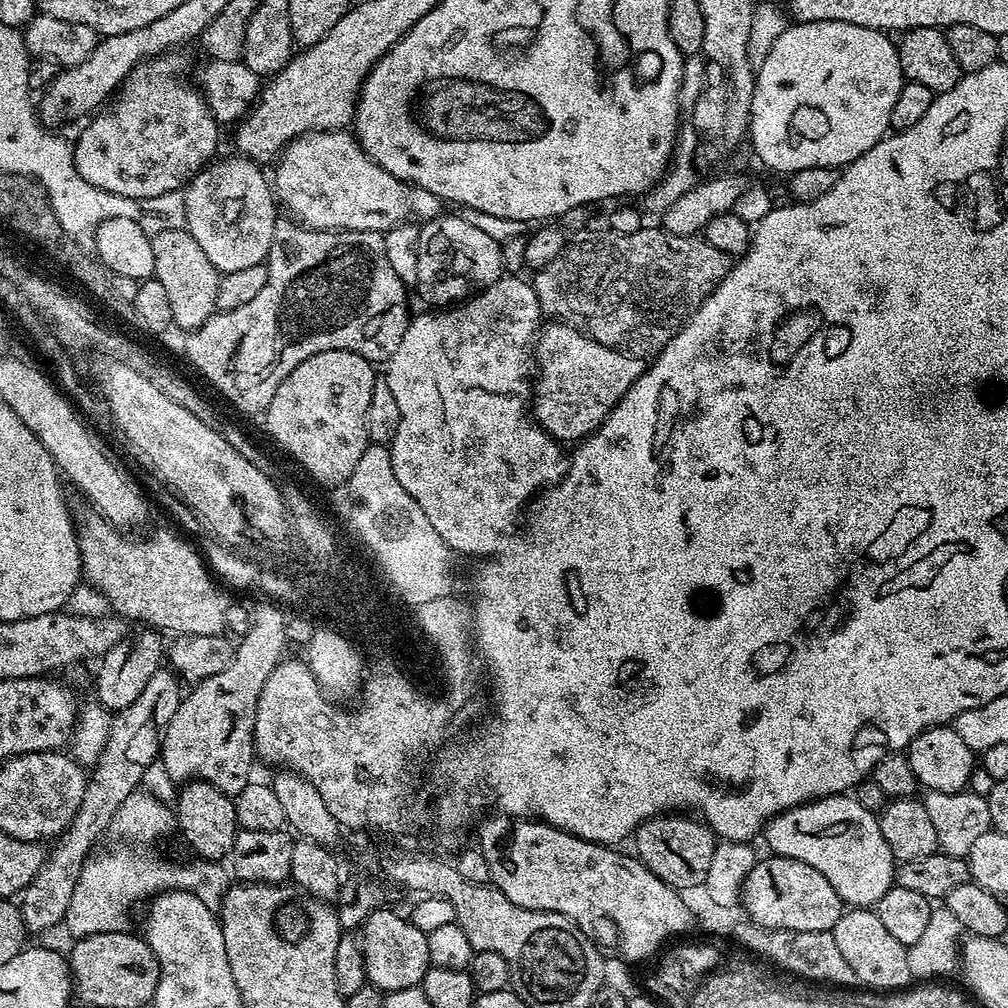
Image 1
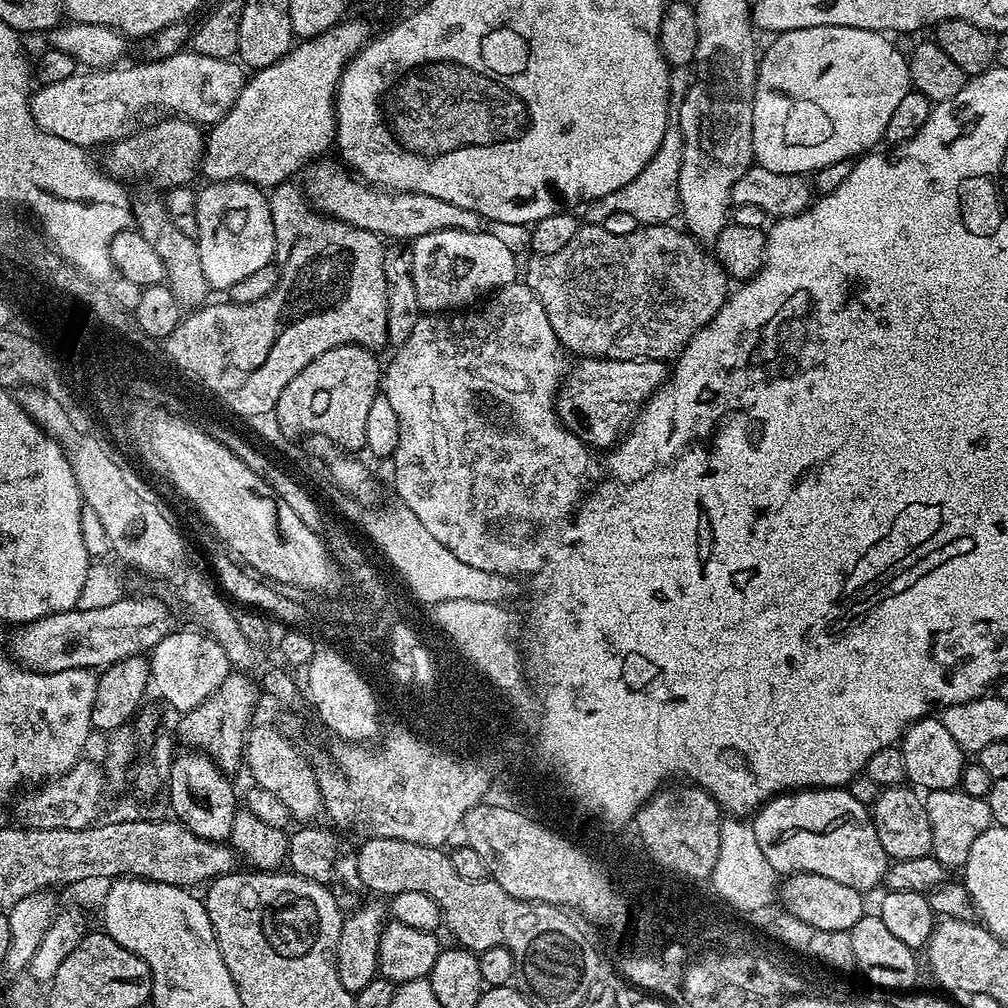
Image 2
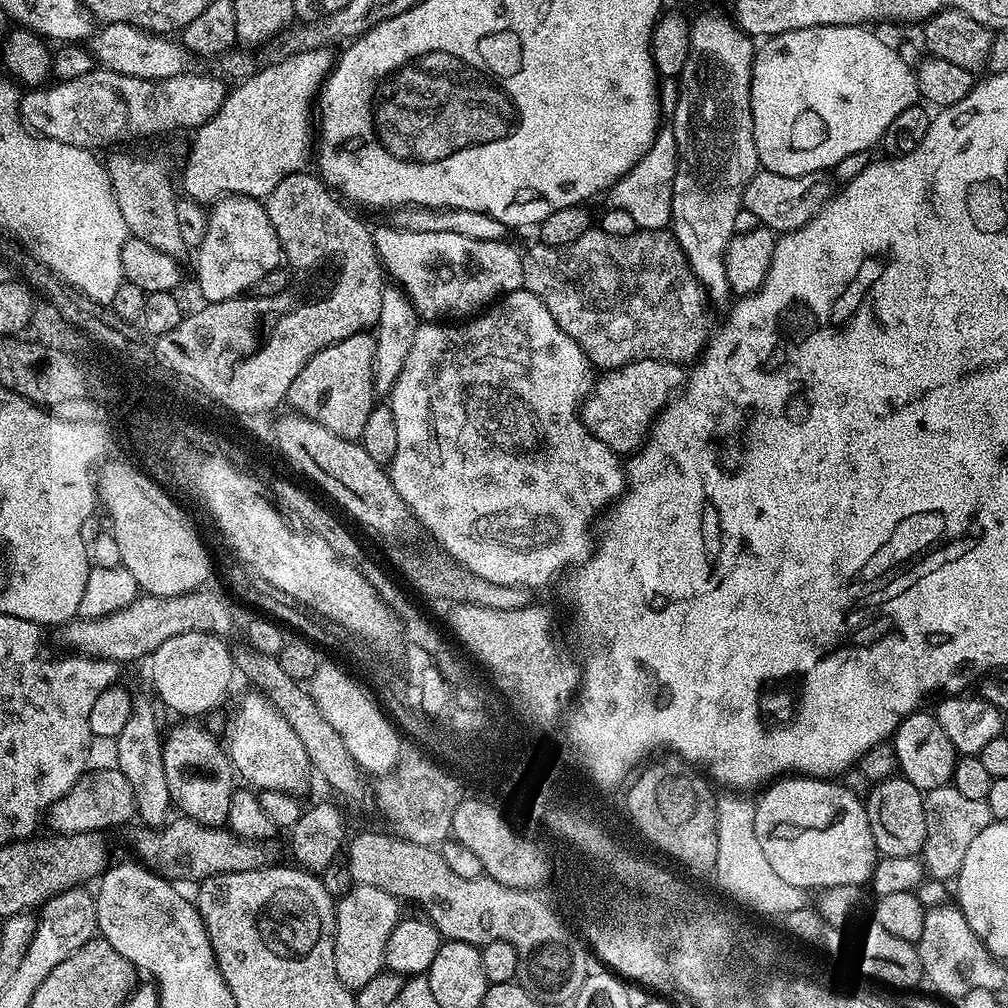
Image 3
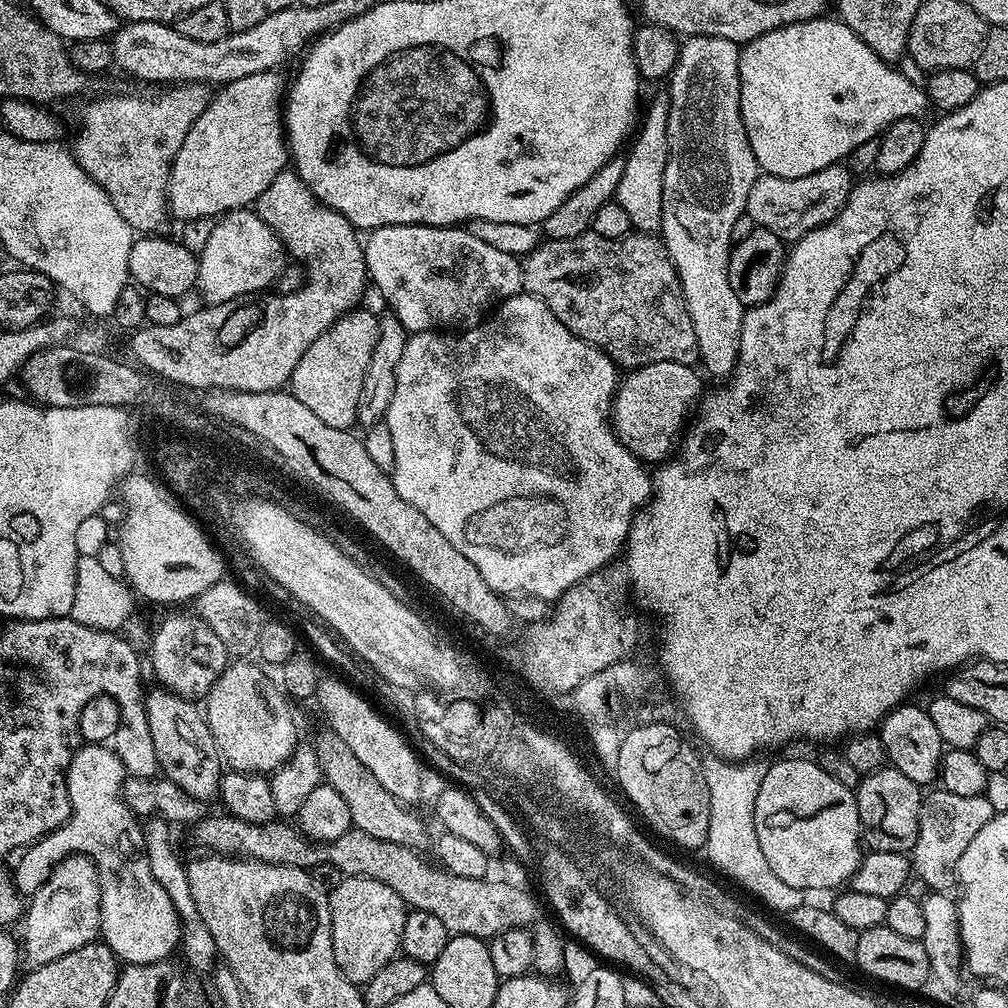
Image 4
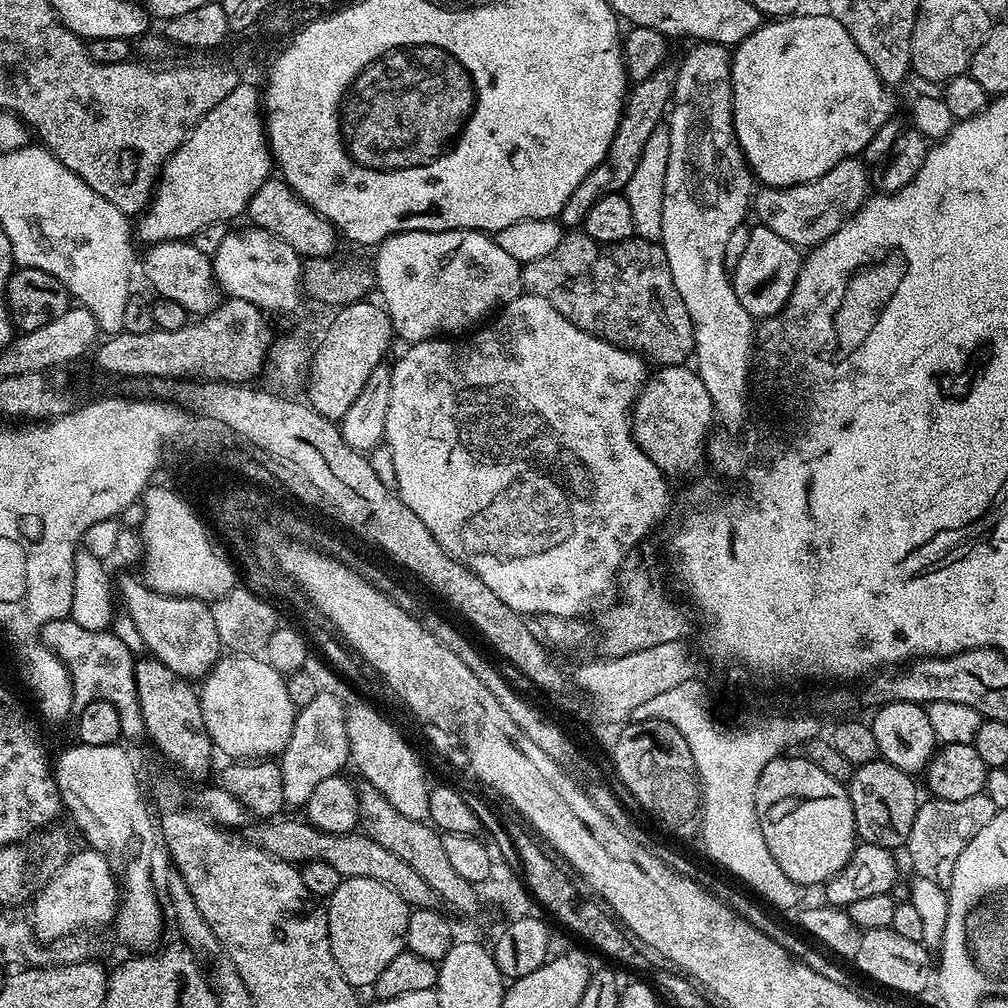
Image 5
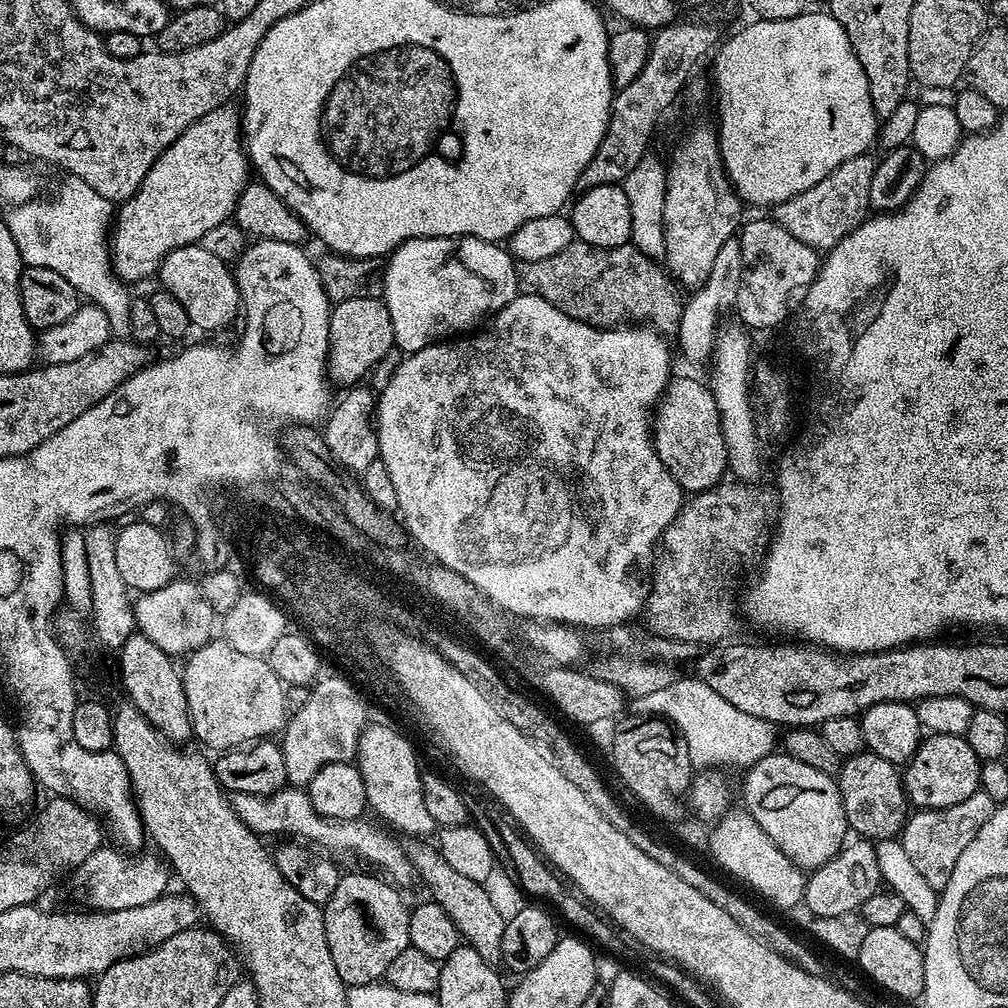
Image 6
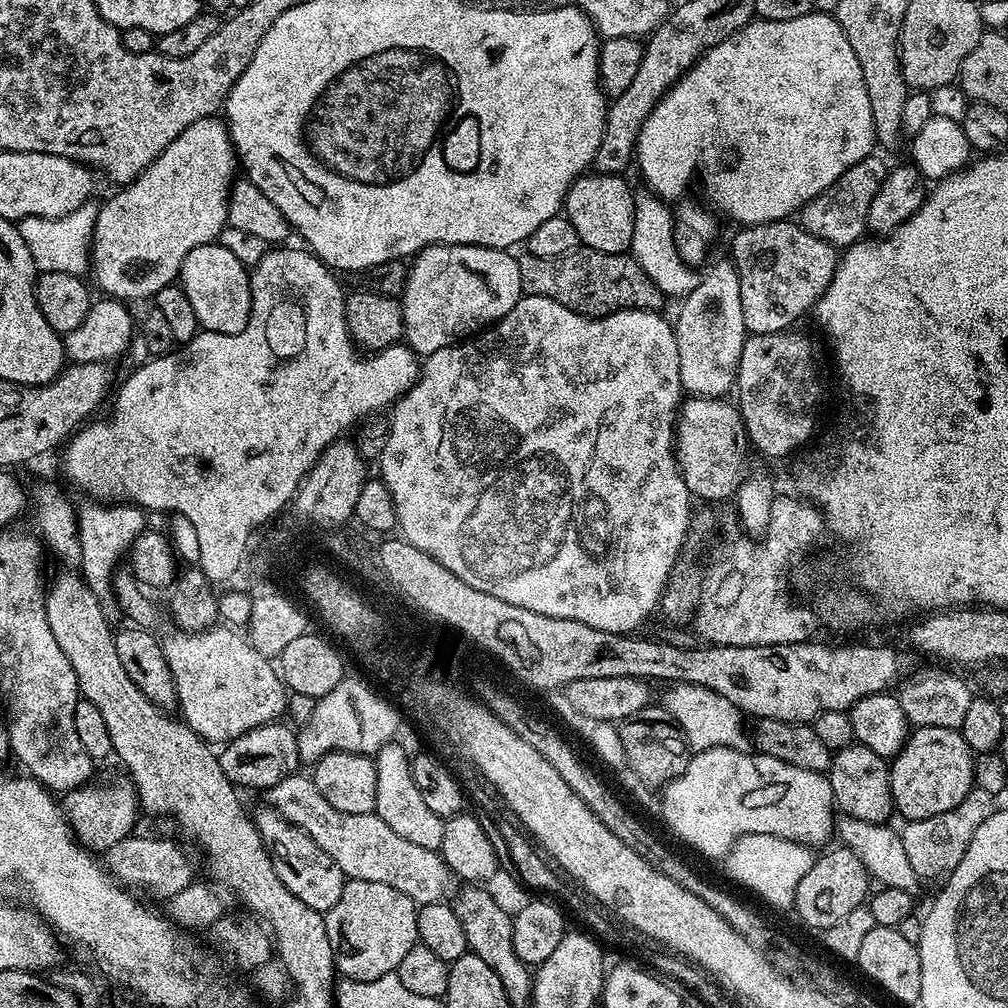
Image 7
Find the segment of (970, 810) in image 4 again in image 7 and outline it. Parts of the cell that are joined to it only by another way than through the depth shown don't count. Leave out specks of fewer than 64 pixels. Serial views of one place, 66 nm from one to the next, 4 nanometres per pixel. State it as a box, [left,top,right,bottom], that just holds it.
[900,786,998,885]

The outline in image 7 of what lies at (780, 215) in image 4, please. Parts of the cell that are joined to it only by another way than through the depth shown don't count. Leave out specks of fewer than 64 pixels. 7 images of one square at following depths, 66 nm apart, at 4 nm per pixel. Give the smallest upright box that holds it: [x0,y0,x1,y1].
[798,154,890,250]

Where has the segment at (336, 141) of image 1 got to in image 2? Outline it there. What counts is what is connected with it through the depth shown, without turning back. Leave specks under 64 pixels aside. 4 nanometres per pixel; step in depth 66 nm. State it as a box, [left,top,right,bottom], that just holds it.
[302,158,485,242]

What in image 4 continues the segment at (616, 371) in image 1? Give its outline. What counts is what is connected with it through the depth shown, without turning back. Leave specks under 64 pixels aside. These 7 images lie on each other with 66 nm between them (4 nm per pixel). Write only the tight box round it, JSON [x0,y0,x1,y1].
[610,362,702,466]

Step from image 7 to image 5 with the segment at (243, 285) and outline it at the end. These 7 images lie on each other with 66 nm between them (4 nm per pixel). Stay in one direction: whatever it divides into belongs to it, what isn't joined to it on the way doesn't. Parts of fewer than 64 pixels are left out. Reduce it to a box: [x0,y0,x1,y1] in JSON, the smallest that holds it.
[144,240,222,317]

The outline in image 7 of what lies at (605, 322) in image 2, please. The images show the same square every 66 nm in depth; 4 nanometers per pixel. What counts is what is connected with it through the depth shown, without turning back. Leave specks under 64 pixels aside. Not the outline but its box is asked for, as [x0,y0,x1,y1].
[519,250,666,318]

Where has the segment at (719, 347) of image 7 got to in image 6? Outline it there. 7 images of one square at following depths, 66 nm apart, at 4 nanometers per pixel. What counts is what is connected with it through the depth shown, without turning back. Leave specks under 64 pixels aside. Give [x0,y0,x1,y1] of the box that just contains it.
[678,238,742,364]

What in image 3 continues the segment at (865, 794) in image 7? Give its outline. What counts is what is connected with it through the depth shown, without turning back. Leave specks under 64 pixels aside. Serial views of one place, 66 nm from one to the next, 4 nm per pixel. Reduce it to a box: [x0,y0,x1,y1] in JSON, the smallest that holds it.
[864,774,926,858]

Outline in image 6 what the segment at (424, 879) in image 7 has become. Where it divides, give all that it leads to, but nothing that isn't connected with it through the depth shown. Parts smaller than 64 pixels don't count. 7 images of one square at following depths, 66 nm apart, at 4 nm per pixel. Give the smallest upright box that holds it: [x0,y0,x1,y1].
[230,786,414,886]

